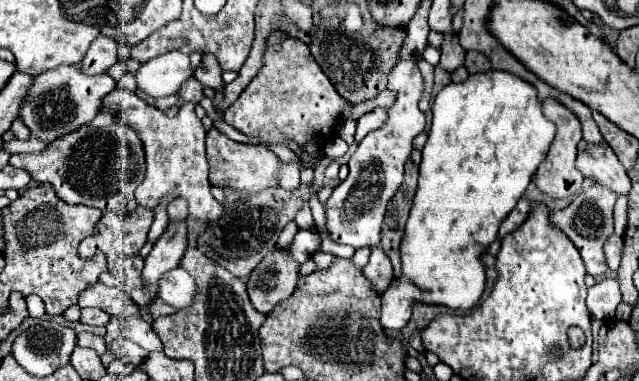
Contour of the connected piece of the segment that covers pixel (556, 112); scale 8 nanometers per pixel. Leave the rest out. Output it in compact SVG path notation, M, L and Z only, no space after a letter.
M558 98L544 100L544 116L556 124L558 132L554 142L550 144L546 160L538 166L536 186L550 198L568 198L580 190L584 180L584 176L576 170L576 146L582 140L582 124L580 120L576 120L576 114L572 114L562 102L558 102Z

